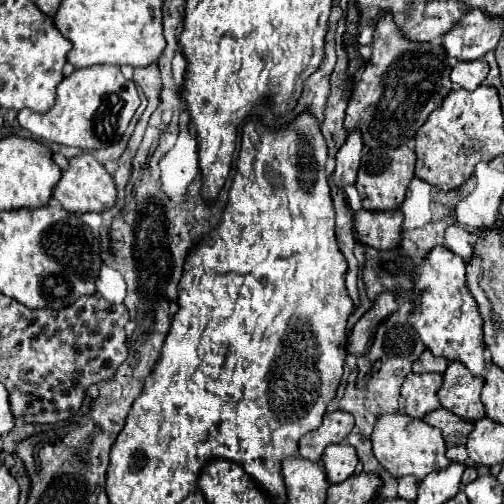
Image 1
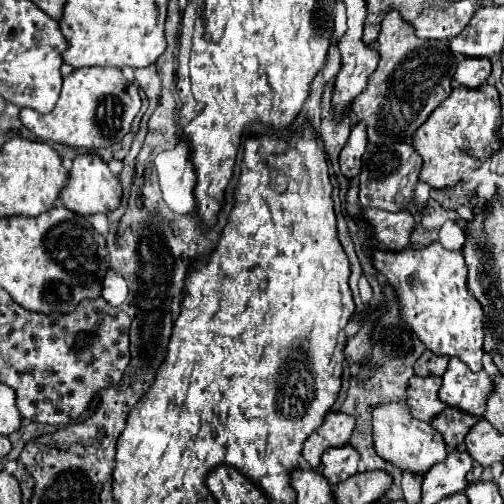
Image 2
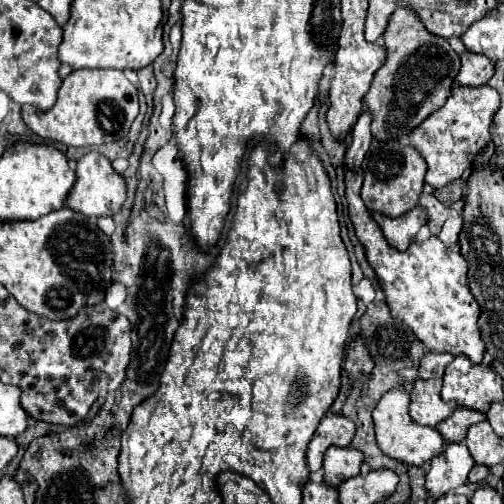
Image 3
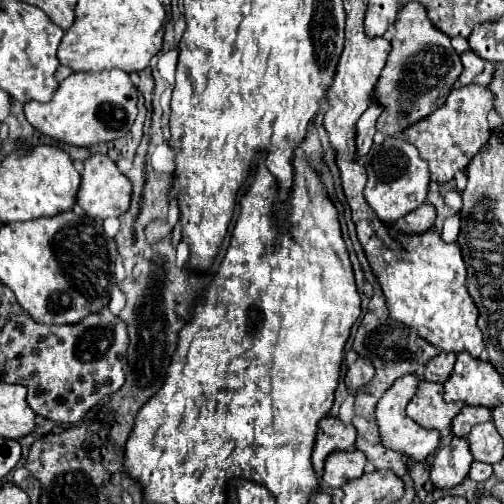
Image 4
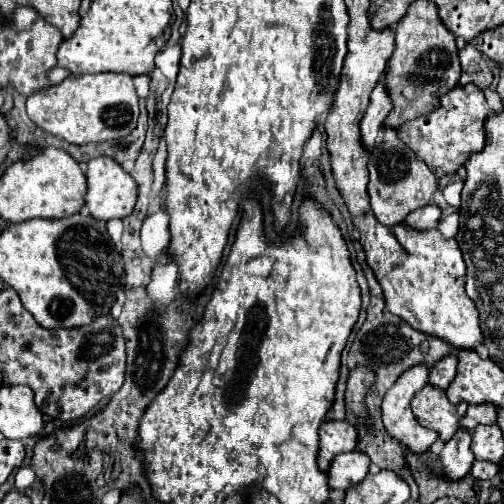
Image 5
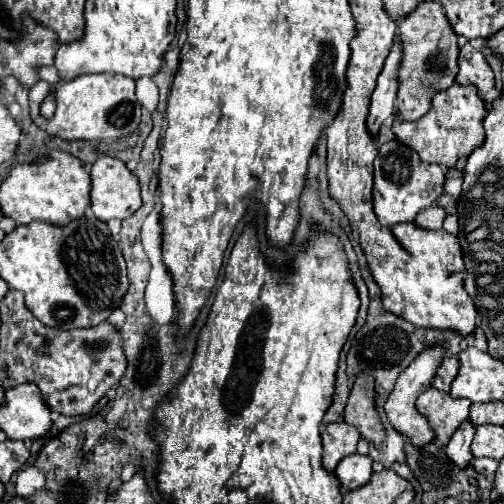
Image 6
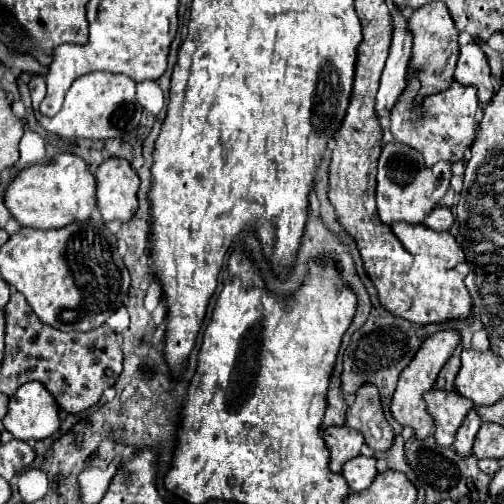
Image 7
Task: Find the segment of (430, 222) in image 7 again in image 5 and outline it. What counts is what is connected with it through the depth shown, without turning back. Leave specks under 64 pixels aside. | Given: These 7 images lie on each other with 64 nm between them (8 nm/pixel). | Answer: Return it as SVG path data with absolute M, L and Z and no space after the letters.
M428 204L424 208L418 208L416 212L408 214L404 224L414 228L414 230L430 230L430 228L436 228L438 226L438 220L440 220L440 208L434 206L434 204Z

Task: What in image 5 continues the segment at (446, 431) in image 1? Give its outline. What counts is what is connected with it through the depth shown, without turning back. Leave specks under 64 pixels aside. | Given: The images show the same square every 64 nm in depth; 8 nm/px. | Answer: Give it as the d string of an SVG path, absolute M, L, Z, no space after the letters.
M492 404L468 406L464 418L460 418L460 428L472 432L478 424L496 424L496 406Z

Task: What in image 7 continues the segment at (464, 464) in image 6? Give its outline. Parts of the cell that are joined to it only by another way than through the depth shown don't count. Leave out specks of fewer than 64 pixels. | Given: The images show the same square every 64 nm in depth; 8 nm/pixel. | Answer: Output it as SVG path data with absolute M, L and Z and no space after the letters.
M472 408L466 416L466 420L462 422L460 430L456 432L456 440L454 440L454 452L460 456L460 458L466 458L472 454L472 442L474 442L474 436L480 428L480 418L476 416L476 410Z

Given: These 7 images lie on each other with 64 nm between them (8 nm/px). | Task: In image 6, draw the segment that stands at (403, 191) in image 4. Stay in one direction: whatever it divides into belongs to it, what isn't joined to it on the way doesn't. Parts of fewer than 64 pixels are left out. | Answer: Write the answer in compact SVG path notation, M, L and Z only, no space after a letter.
M398 140L378 146L378 156L374 160L372 198L374 198L374 212L380 224L394 226L400 222L412 222L422 208L432 206L444 190L444 172L446 168L422 162L412 148L408 148Z

